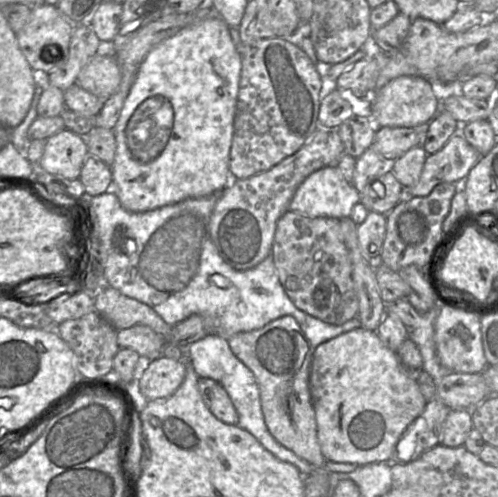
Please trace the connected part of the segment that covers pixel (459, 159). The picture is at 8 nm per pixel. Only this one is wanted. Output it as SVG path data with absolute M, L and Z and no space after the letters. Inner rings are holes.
M456 132L439 151L427 156L417 183L405 189L406 196L425 197L442 183L461 185L481 156L461 132Z

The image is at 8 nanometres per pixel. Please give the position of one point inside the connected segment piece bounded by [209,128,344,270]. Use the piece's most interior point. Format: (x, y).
(242, 226)

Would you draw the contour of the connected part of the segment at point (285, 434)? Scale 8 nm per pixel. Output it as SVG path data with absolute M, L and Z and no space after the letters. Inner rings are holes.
M290 315L282 316L260 329L237 333L227 341L233 354L256 378L264 421L273 438L314 467L323 467L326 459L321 453L317 437L316 416L310 391L310 367L314 348L295 318Z

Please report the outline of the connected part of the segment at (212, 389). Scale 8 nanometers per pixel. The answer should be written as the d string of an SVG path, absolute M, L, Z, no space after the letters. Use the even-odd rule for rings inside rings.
M199 378L198 389L205 405L218 420L237 425L237 411L221 384L211 378Z

